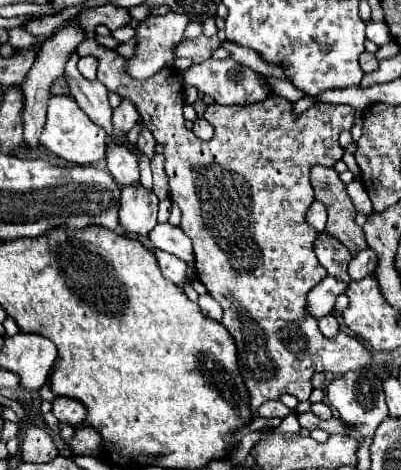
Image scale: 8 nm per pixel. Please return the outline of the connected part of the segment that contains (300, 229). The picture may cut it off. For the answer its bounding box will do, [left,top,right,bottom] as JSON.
[78,38,372,416]

